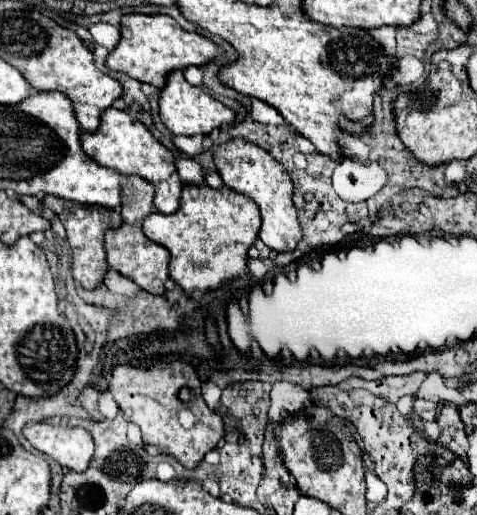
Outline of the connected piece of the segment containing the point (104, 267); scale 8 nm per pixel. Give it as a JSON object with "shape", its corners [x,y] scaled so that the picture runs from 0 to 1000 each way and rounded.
{"shape":[[[96,381],[88,396],[122,416],[138,443],[138,462],[151,482],[151,536],[164,544],[180,563],[201,559],[214,551],[218,532],[226,528],[226,509],[222,509],[222,485],[218,485],[218,447],[226,443],[247,443],[256,435],[256,423],[247,408],[226,408],[210,400],[164,400],[159,392],[130,392],[130,384]]]}

